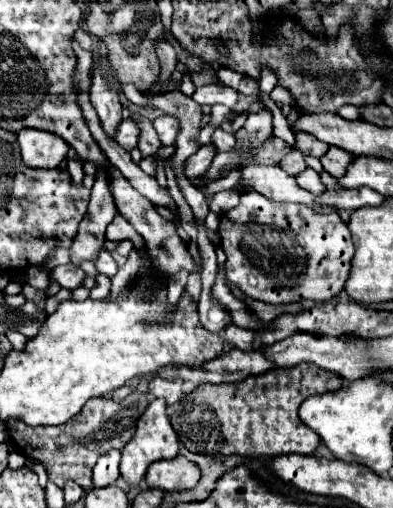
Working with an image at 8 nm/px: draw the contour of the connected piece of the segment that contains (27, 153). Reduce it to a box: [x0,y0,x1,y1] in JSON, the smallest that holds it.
[17,129,69,169]

